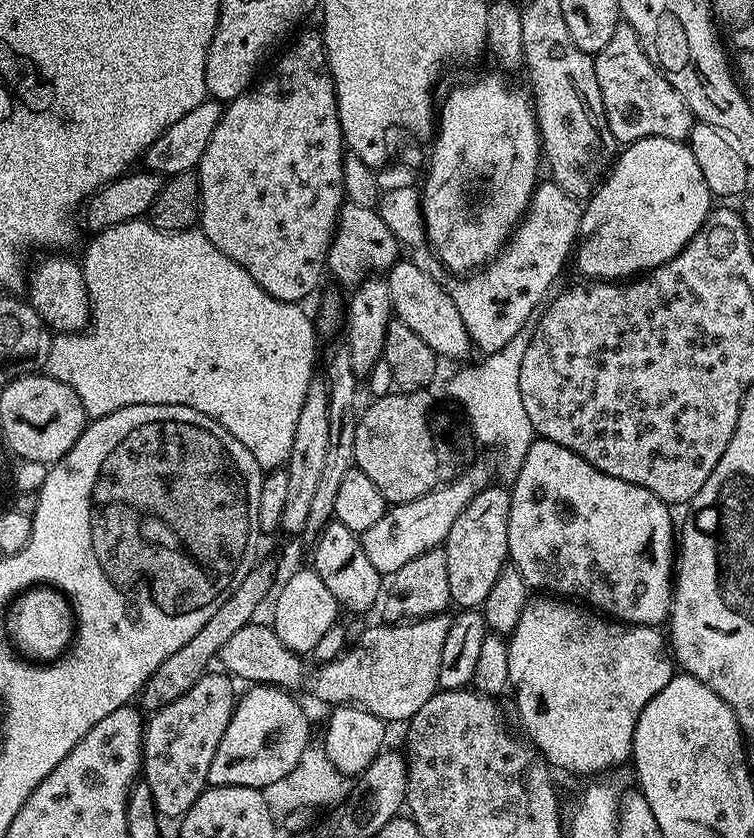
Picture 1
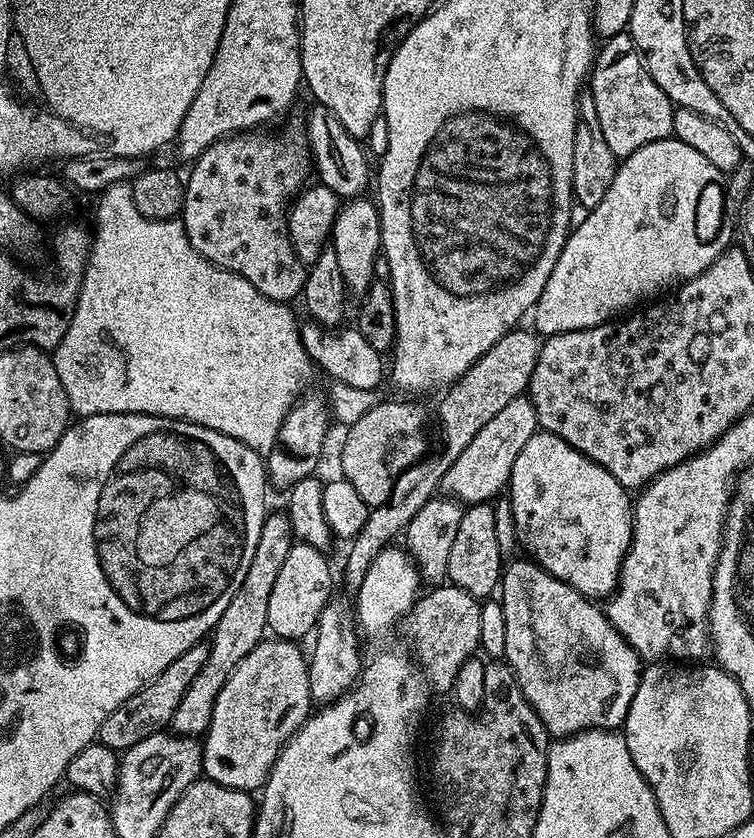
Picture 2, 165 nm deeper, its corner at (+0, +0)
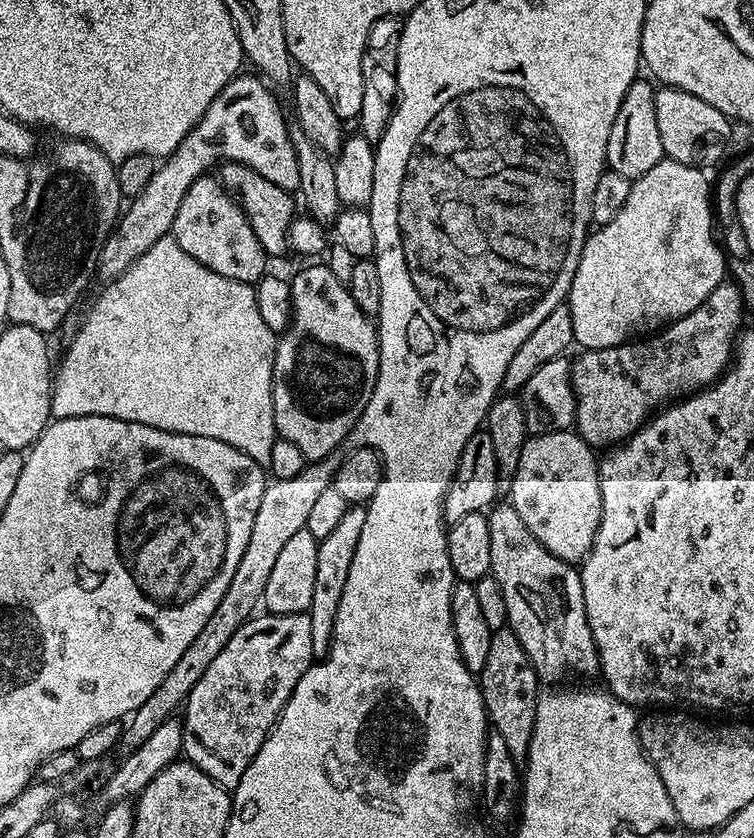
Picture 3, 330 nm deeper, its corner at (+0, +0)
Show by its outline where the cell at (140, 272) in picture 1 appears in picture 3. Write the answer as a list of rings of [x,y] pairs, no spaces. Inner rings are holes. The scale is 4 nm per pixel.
[[[171,235],[163,236],[161,240],[154,242],[154,246],[146,250],[146,254],[142,254],[121,276],[107,281],[103,287],[100,297],[93,302],[88,317],[79,321],[64,361],[61,364],[59,361],[52,389],[53,417],[65,420],[79,416],[109,416],[138,422],[142,426],[154,426],[158,430],[174,434],[218,438],[218,442],[226,442],[234,446],[234,450],[242,450],[242,454],[254,458],[254,462],[267,466],[270,453],[274,450],[274,442],[278,439],[272,405],[272,367],[278,336],[270,330],[270,326],[266,326],[266,322],[262,322],[262,314],[258,314],[255,287],[238,282],[234,278],[222,278],[222,274],[214,274],[214,270],[202,266],[202,262],[194,262],[194,258],[190,258],[190,254],[186,254],[186,250],[182,250],[182,246],[178,246],[178,242],[173,240]]]

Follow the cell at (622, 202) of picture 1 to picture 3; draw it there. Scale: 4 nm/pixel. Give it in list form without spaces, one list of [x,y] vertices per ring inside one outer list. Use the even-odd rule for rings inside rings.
[[[667,158],[658,162],[654,170],[646,170],[642,178],[632,181],[632,189],[626,197],[626,202],[618,210],[618,214],[610,222],[599,225],[584,241],[582,258],[578,262],[578,270],[574,274],[574,282],[568,291],[567,306],[570,310],[570,322],[574,322],[574,341],[581,349],[613,348],[619,344],[629,343],[645,334],[655,333],[657,330],[673,324],[686,314],[698,310],[706,298],[710,298],[712,291],[726,280],[726,253],[718,243],[717,233],[714,231],[714,200],[710,195],[710,180],[699,168],[691,168],[682,162],[674,162]]]

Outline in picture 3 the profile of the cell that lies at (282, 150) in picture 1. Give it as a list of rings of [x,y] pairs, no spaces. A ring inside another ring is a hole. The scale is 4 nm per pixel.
[[[212,174],[199,176],[190,190],[186,190],[186,198],[182,198],[178,214],[174,214],[170,235],[194,262],[202,262],[202,266],[214,270],[214,274],[234,278],[243,284],[255,285],[265,276],[267,268],[264,267],[270,263],[268,253],[262,250],[262,242],[258,242],[258,234],[254,234],[239,203]]]

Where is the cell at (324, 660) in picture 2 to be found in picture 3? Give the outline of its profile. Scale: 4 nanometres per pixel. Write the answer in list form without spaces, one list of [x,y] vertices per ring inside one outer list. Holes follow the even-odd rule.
[[[350,506],[342,514],[337,529],[326,538],[318,541],[318,567],[314,573],[314,594],[310,597],[308,617],[310,618],[310,638],[312,655],[323,658],[330,650],[334,634],[334,620],[338,618],[338,604],[342,602],[342,590],[346,587],[346,578],[350,575],[350,566],[354,563],[354,550],[358,550],[358,537],[362,535],[362,526],[366,522],[367,507]]]

